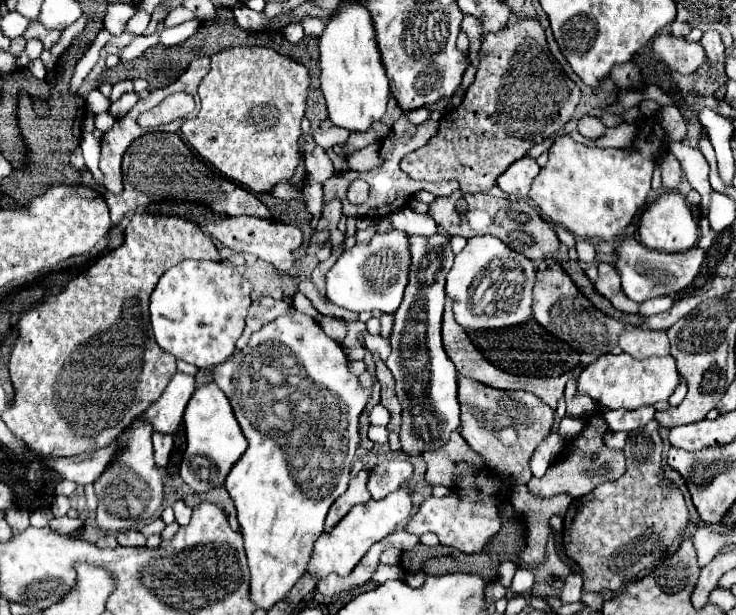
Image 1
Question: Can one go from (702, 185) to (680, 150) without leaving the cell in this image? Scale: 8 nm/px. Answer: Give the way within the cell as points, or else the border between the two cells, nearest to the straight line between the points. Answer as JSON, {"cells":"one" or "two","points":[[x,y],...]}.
{"cells":"one","points":[[697,178]]}

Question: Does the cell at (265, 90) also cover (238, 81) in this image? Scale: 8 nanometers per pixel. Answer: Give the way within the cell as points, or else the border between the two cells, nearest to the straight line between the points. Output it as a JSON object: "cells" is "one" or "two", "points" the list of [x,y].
{"cells":"one","points":[[251,83]]}

